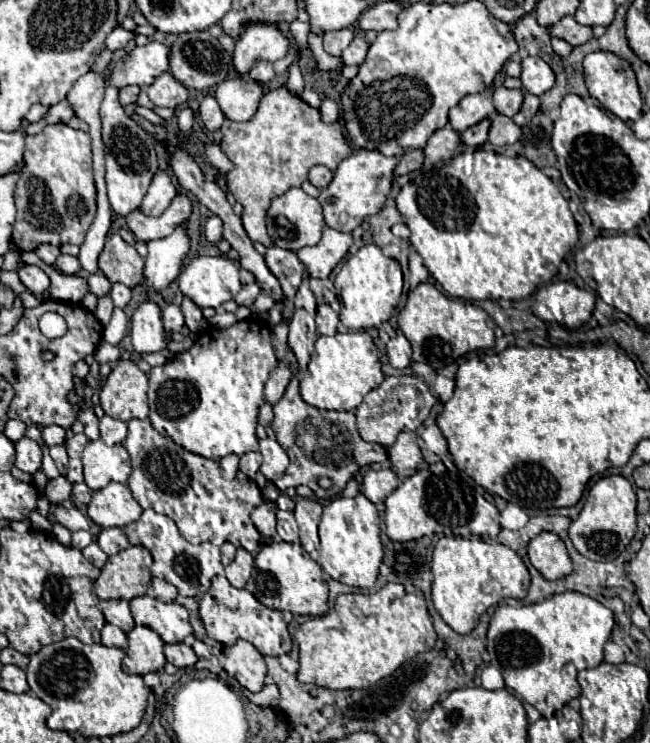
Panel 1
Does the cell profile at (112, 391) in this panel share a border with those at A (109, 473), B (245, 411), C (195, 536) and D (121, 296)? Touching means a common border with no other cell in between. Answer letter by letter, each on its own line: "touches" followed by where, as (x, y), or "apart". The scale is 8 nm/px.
A: apart
B: touches (149, 409)
C: touches (137, 418)
D: apart

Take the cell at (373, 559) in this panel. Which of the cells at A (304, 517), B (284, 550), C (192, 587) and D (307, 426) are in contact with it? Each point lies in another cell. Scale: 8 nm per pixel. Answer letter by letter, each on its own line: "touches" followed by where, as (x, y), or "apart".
A: touches (317, 532)
B: touches (322, 568)
C: apart
D: touches (332, 498)

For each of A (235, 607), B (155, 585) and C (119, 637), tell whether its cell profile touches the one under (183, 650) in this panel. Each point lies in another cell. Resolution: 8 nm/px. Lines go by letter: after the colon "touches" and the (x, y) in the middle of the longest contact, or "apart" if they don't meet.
A: apart
B: apart
C: apart

